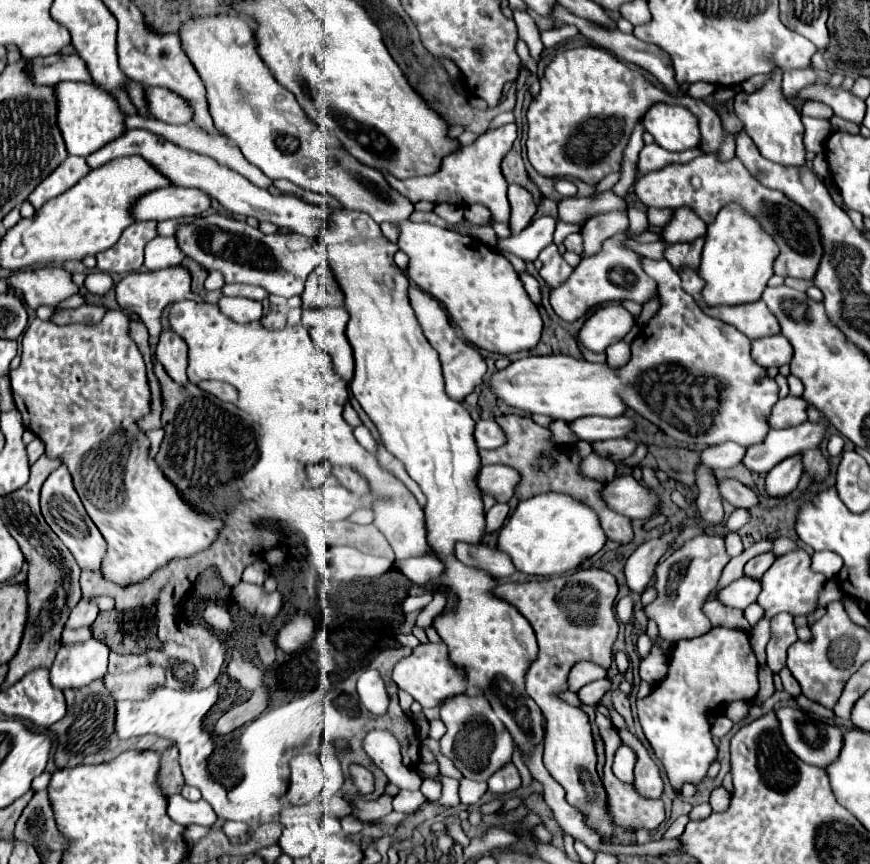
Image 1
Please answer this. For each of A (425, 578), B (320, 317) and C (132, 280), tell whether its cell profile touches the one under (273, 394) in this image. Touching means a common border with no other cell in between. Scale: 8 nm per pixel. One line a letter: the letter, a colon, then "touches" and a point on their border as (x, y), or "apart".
A: touches (416, 556)
B: touches (327, 354)
C: touches (182, 299)

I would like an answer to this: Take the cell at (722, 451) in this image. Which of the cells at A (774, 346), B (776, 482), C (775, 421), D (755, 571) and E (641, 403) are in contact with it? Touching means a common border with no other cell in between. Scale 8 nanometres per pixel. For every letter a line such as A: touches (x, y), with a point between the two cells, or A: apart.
A: apart
B: apart
C: apart
D: apart
E: touches (727, 441)

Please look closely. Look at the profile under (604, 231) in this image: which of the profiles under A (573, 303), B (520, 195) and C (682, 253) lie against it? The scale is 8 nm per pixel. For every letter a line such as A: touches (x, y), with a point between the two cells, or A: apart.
A: touches (603, 243)
B: apart
C: apart

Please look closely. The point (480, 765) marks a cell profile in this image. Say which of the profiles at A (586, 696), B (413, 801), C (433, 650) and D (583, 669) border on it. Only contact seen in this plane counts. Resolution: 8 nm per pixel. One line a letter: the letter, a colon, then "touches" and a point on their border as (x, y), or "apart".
A: apart
B: apart
C: touches (450, 696)
D: apart

